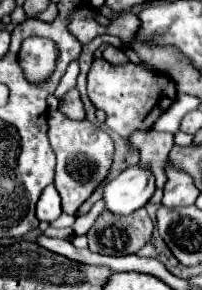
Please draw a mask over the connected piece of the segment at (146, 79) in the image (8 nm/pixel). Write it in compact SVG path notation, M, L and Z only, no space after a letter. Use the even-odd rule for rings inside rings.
M103 58L95 60L91 66L87 92L95 108L105 112L105 124L123 138L129 138L133 130L151 130L155 120L163 114L163 110L169 108L177 98L175 82L167 76L157 76L155 72L149 72L133 62L125 66L113 66Z

